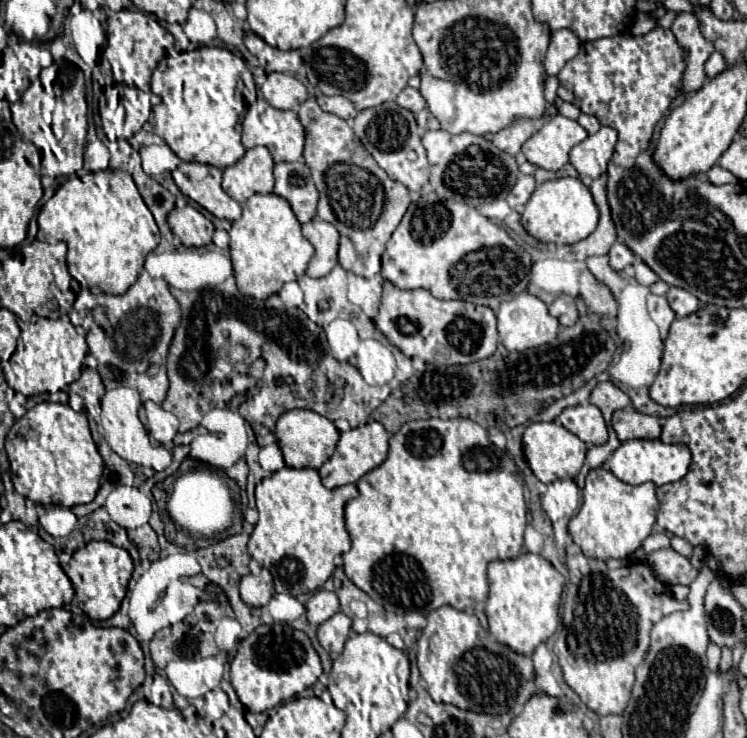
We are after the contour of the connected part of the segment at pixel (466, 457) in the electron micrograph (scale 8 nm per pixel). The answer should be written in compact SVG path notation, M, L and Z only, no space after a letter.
M456 417L456 419L426 419L426 421L404 423L390 437L390 451L388 451L386 461L380 467L362 475L362 479L358 479L356 487L358 487L360 495L346 505L346 515L344 515L346 529L352 539L350 551L342 555L344 571L346 571L346 577L358 589L362 589L366 595L370 595L370 599L374 599L378 605L382 605L390 613L404 615L408 611L416 611L416 613L428 615L430 611L434 611L442 605L450 605L454 609L468 609L478 601L486 601L488 599L486 565L494 559L512 559L512 557L520 555L520 551L522 551L522 535L524 535L524 527L526 527L526 503L524 503L522 477L518 475L518 469L516 469L512 457L508 457L506 451L498 449L488 439L486 429L480 427L478 423L474 423L472 419Z

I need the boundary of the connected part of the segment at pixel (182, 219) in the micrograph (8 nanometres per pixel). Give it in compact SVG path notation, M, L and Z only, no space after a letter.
M186 205L168 215L170 229L180 237L184 247L206 247L212 243L214 225L198 209Z

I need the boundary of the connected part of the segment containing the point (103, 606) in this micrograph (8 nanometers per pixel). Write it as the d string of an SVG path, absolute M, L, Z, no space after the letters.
M90 541L72 555L70 563L64 565L64 571L74 585L78 607L90 619L104 621L120 609L120 603L128 589L128 581L132 577L132 557L124 549L108 541Z

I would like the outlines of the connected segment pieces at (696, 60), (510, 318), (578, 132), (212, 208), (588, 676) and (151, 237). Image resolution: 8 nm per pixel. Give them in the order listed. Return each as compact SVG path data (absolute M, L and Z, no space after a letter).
M692 11L678 13L670 29L678 39L678 45L686 51L686 69L682 75L680 91L688 95L698 91L704 81L708 81L708 75L704 73L704 63L712 55L714 45L702 35L700 21Z
M522 293L516 295L512 301L502 303L502 307L498 309L498 333L500 333L500 341L508 351L526 351L532 347L540 347L544 343L554 341L554 337L558 335L558 319L554 319L548 313L548 307L534 295L530 293Z
M558 113L522 145L522 153L536 167L560 171L568 163L570 149L582 143L586 137L588 133L578 121Z
M184 161L172 171L172 177L178 189L186 197L202 205L206 211L210 211L218 219L236 221L240 217L240 205L234 199L230 199L220 187L222 169L204 165L204 163Z
M572 541L568 551L570 587L564 603L564 631L554 643L554 653L564 671L564 681L580 695L582 703L600 717L622 715L634 687L634 671L644 661L650 629L670 613L686 611L690 603L676 601L646 563L632 563L610 571L604 561L586 557Z
M120 169L89 172L82 179L78 179L78 177L68 179L54 193L54 197L40 209L37 214L38 221L40 221L40 225L38 225L39 229L34 241L66 243L66 267L68 267L70 277L78 280L84 278L85 283L81 284L84 285L82 287L89 287L94 294L96 288L100 289L100 293L96 294L122 295L142 273L146 255L150 251L154 251L156 245L160 243L158 225L156 225L150 209L146 207L146 203L138 195L134 179L126 171L120 171Z

